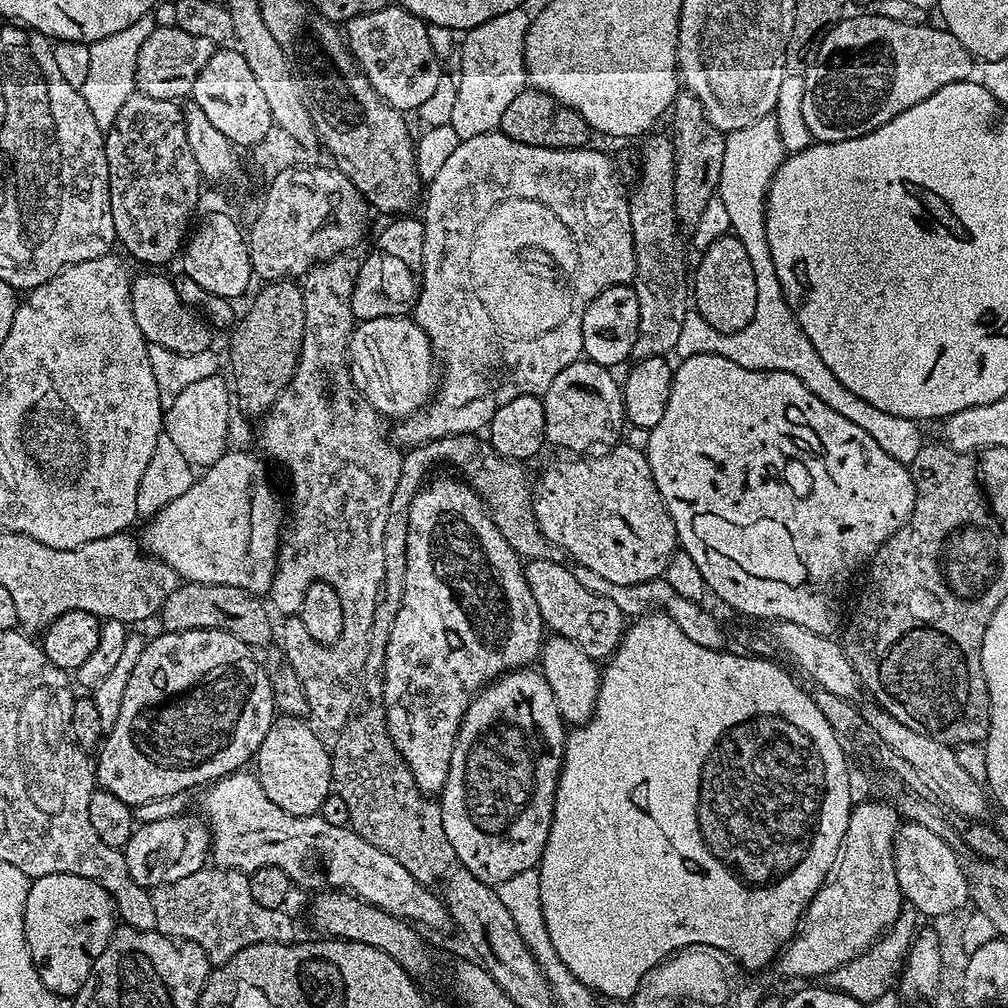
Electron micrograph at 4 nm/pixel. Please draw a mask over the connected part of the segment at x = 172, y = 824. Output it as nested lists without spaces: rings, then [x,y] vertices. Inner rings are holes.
[[[173,814],[158,822],[140,824],[133,831],[128,845],[122,851],[134,882],[151,890],[159,884],[178,882],[178,878],[186,878],[199,868],[205,867],[210,856],[210,828],[199,815],[197,816]]]

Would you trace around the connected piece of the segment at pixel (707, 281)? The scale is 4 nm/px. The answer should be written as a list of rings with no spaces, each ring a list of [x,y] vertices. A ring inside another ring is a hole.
[[[734,235],[723,236],[710,246],[703,249],[701,260],[692,274],[692,304],[696,313],[702,316],[703,320],[714,330],[734,336],[750,324],[754,316],[754,309],[757,305],[757,283],[754,282],[754,270],[750,263],[750,256],[742,242]]]

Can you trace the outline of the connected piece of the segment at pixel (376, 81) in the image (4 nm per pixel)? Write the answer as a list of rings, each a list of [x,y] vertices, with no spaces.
[[[381,6],[375,12],[367,12],[356,16],[346,24],[346,39],[348,50],[360,66],[364,77],[370,82],[370,86],[392,108],[399,112],[411,113],[411,108],[420,108],[440,88],[440,71],[442,65],[430,47],[430,34],[428,25],[414,14],[410,14],[405,8],[393,6]]]

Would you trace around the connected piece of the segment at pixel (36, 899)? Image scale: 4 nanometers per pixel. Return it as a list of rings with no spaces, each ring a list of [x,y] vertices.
[[[55,872],[49,876],[35,877],[28,885],[28,893],[26,894],[26,902],[24,903],[24,933],[26,934],[28,949],[32,955],[32,965],[38,970],[38,978],[42,978],[44,985],[54,994],[65,998],[71,998],[75,996],[78,990],[82,990],[84,977],[90,974],[90,970],[94,966],[97,958],[102,954],[102,950],[106,950],[108,940],[112,937],[113,931],[118,924],[118,917],[114,911],[112,897],[109,896],[107,890],[105,890],[99,882],[97,882],[94,887],[88,888],[88,879],[89,877],[84,874],[71,876],[70,874],[62,874],[61,872]]]

